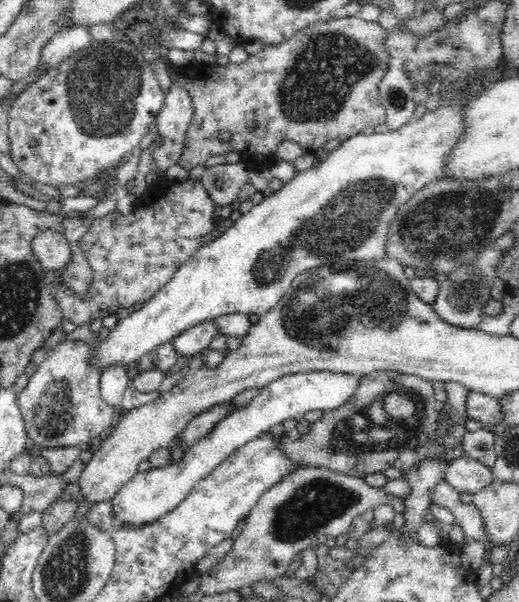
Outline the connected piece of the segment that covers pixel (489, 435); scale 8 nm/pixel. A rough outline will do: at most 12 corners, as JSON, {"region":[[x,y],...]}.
{"region":[[482,426],[468,430],[465,455],[492,469],[497,460],[496,436]]}

